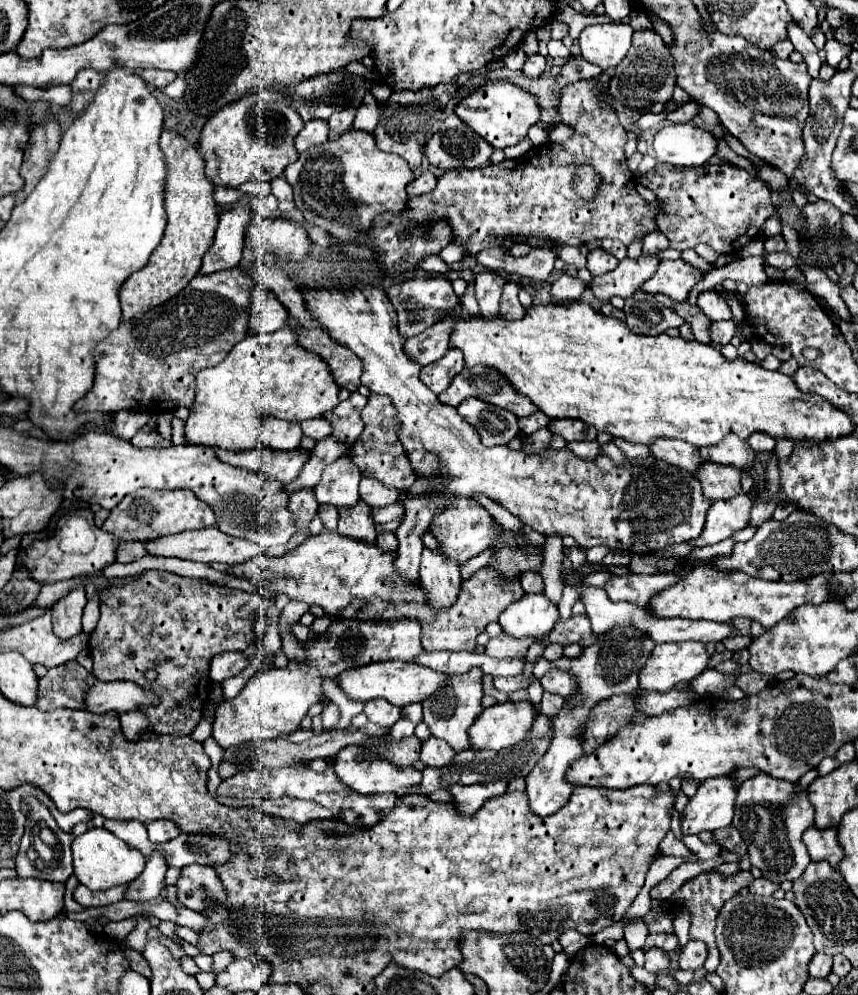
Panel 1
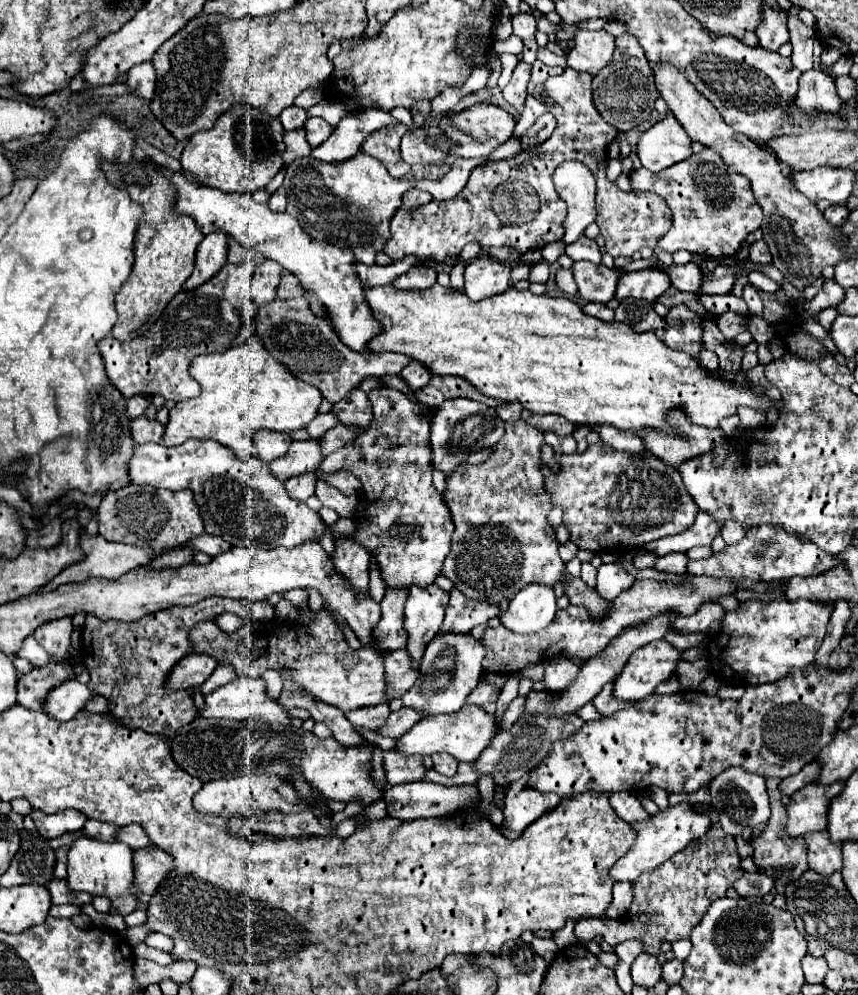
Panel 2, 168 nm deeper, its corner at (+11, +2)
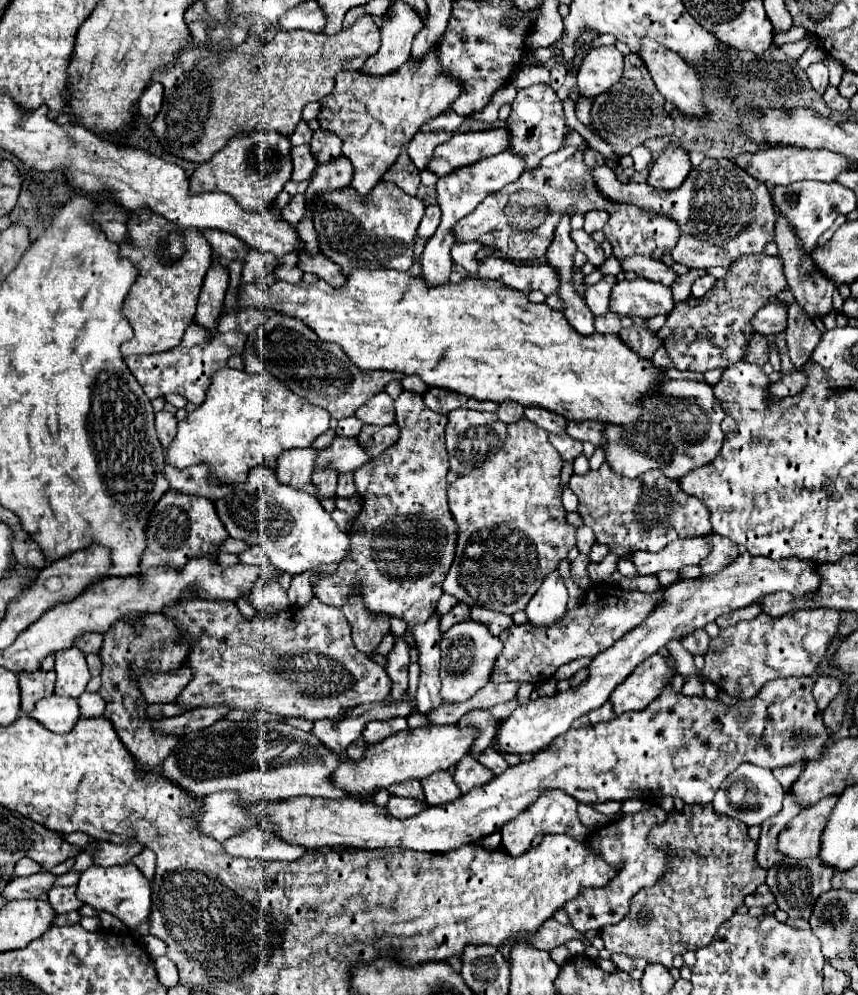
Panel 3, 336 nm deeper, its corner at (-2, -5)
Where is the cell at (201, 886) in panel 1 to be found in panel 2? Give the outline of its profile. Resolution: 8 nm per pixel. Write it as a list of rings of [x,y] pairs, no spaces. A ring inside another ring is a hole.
[[[142,847],[134,851],[134,883],[142,895],[154,895],[158,883],[170,873],[170,857],[154,847]]]

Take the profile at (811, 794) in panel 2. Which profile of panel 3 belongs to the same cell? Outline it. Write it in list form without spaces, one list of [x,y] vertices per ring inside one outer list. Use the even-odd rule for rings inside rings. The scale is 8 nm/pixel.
[[[827,796],[815,806],[801,810],[779,834],[777,850],[791,858],[813,858],[821,850],[821,834],[839,796]]]

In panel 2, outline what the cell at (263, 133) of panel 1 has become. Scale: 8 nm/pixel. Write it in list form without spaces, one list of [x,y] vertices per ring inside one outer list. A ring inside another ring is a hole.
[[[234,105],[228,113],[224,113],[222,117],[218,117],[216,125],[208,131],[198,131],[196,135],[190,137],[190,141],[184,147],[184,153],[180,157],[182,169],[192,173],[200,185],[208,185],[208,187],[216,187],[220,191],[226,193],[254,193],[258,189],[264,189],[272,177],[282,169],[282,137],[284,137],[284,129],[278,121],[278,117],[270,117],[266,113],[260,113],[258,109],[246,107],[246,105]],[[232,131],[238,131],[236,135],[232,135]],[[216,141],[228,141],[226,145],[222,145],[222,149],[216,147]]]

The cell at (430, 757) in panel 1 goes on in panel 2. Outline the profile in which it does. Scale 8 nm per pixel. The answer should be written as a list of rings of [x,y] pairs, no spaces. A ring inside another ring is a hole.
[[[432,755],[432,763],[434,763],[434,771],[438,771],[440,775],[446,775],[446,777],[456,775],[458,761],[450,755]]]

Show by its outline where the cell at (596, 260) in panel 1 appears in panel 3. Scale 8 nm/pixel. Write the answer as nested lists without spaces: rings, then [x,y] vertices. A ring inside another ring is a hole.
[[[573,230],[573,232],[571,232],[571,238],[573,238],[573,242],[577,244],[577,250],[583,252],[583,254],[587,256],[587,260],[589,260],[595,268],[599,268],[599,266],[605,262],[605,254],[603,254],[601,244],[595,242],[585,230]]]

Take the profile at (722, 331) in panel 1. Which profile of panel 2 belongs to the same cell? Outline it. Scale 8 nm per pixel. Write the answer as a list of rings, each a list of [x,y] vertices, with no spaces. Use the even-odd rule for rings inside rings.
[[[724,313],[718,317],[718,327],[720,331],[726,335],[726,339],[734,339],[738,333],[746,331],[746,323],[750,321],[750,317],[744,317],[740,313]]]

